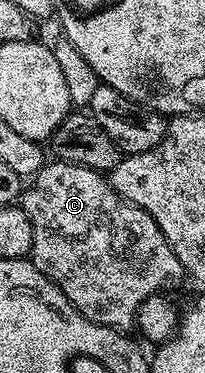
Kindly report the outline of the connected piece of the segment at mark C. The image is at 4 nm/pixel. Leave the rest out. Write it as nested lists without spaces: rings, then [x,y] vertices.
[[[52,159],[40,168],[40,172],[35,177],[31,178],[30,185],[32,185],[32,189],[25,188],[18,201],[19,208],[23,209],[25,215],[30,219],[32,228],[30,259],[36,264],[38,271],[42,271],[42,275],[49,277],[60,288],[62,295],[66,295],[66,299],[70,299],[70,303],[75,309],[91,324],[110,327],[114,331],[131,330],[136,323],[136,308],[148,297],[157,296],[164,291],[167,285],[172,285],[179,277],[185,276],[182,263],[178,263],[178,255],[174,255],[170,243],[166,243],[166,235],[162,235],[158,223],[154,223],[152,216],[146,211],[142,211],[142,207],[130,204],[125,197],[119,197],[112,189],[111,180],[101,170]]]

